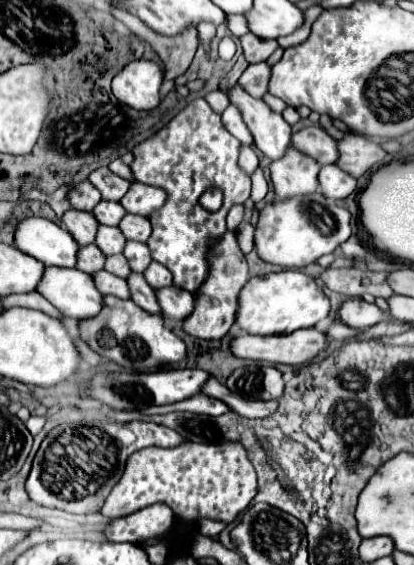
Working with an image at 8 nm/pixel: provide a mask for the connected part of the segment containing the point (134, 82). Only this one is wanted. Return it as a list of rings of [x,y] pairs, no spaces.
[[[134,60],[128,66],[122,68],[112,80],[112,94],[118,98],[118,102],[128,104],[134,110],[154,110],[160,104],[160,86],[164,80],[164,72],[156,62],[150,60]]]

